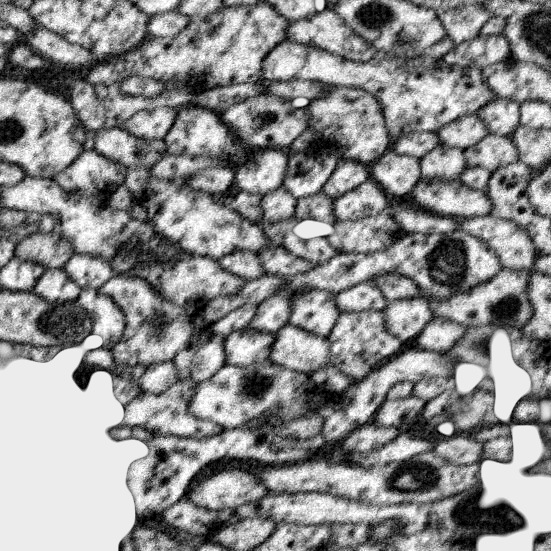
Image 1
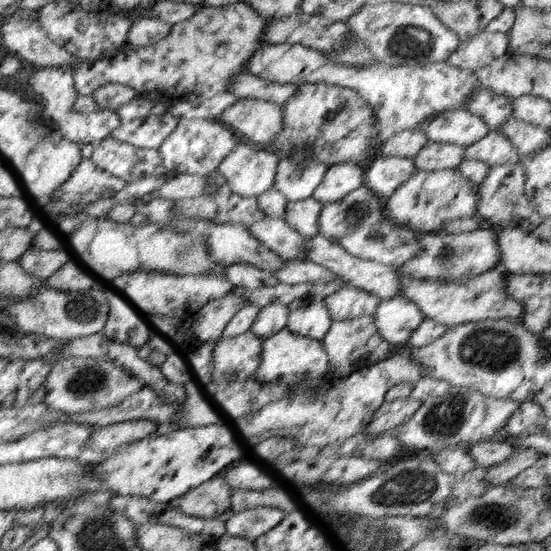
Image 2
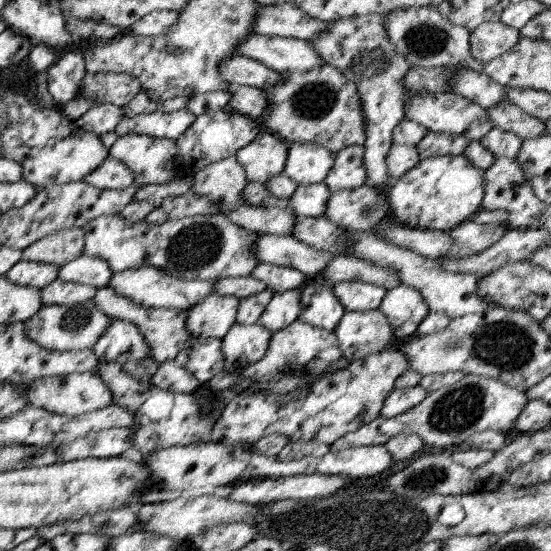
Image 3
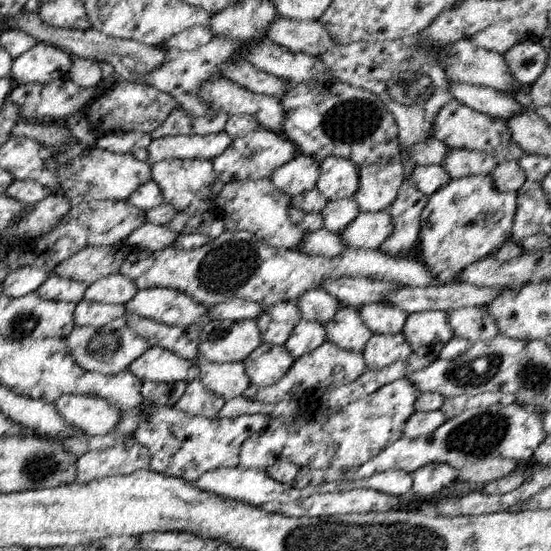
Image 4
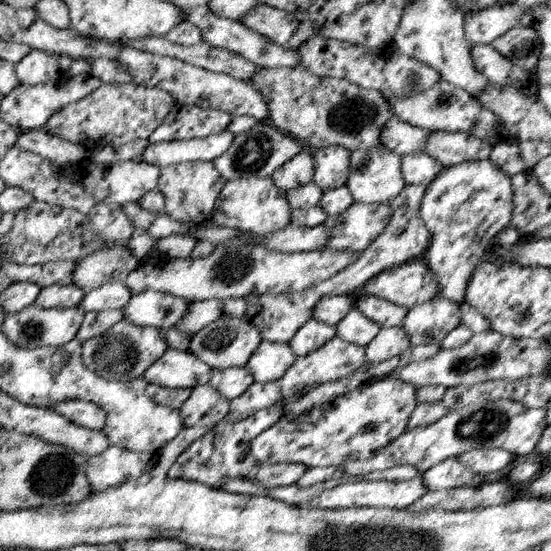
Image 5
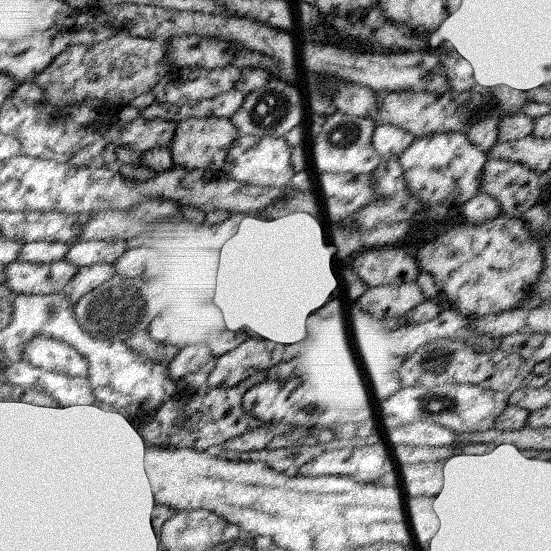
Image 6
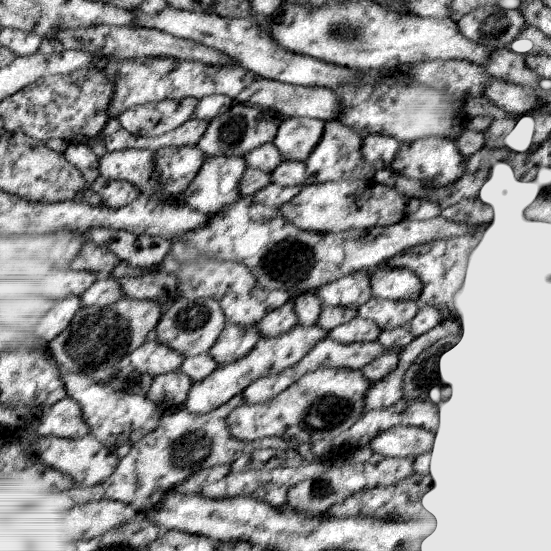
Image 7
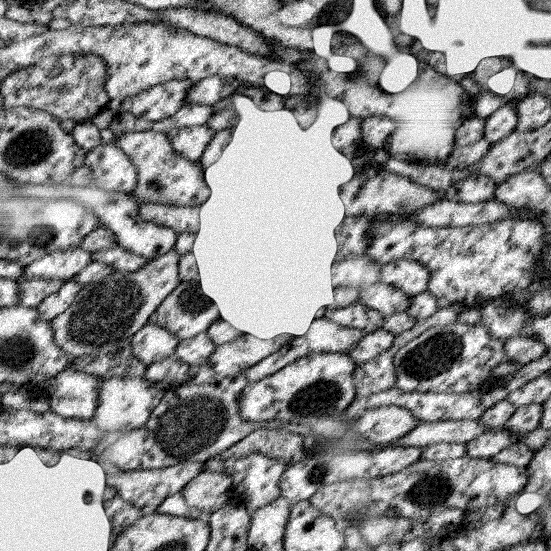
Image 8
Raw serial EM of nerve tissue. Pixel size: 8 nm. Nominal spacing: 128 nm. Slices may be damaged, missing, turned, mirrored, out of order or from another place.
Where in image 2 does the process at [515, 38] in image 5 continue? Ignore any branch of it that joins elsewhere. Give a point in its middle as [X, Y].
[480, 49]

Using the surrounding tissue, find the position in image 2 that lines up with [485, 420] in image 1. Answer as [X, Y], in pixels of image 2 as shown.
[476, 427]

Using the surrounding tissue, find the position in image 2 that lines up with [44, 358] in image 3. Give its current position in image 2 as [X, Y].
[55, 349]

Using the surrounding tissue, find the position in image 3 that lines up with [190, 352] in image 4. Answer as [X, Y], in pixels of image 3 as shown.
[164, 333]

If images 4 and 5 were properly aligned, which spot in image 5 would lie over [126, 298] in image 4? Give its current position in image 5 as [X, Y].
[129, 301]

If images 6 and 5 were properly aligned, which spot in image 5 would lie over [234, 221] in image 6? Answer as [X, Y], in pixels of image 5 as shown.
[227, 265]

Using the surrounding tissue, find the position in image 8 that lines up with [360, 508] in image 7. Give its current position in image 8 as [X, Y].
[355, 493]

